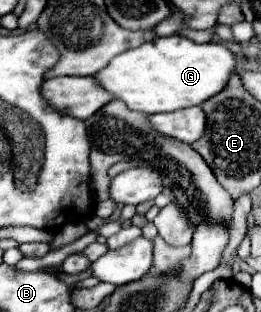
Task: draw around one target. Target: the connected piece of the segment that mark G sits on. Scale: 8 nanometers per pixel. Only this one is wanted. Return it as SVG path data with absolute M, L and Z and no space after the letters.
M168 36L154 38L152 42L144 42L138 48L118 54L104 70L94 74L94 80L130 110L156 114L200 106L226 86L234 66L234 54L222 44L196 44L184 36Z

